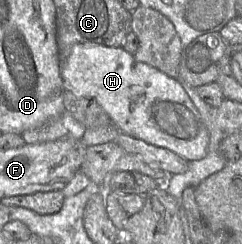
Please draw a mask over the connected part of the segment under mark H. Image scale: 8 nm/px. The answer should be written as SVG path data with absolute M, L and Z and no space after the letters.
M75 44L68 57L62 61L61 77L64 90L95 100L120 132L166 148L186 161L200 160L206 155L209 144L207 127L182 85L158 69L137 61L133 54L126 52L122 47Z

